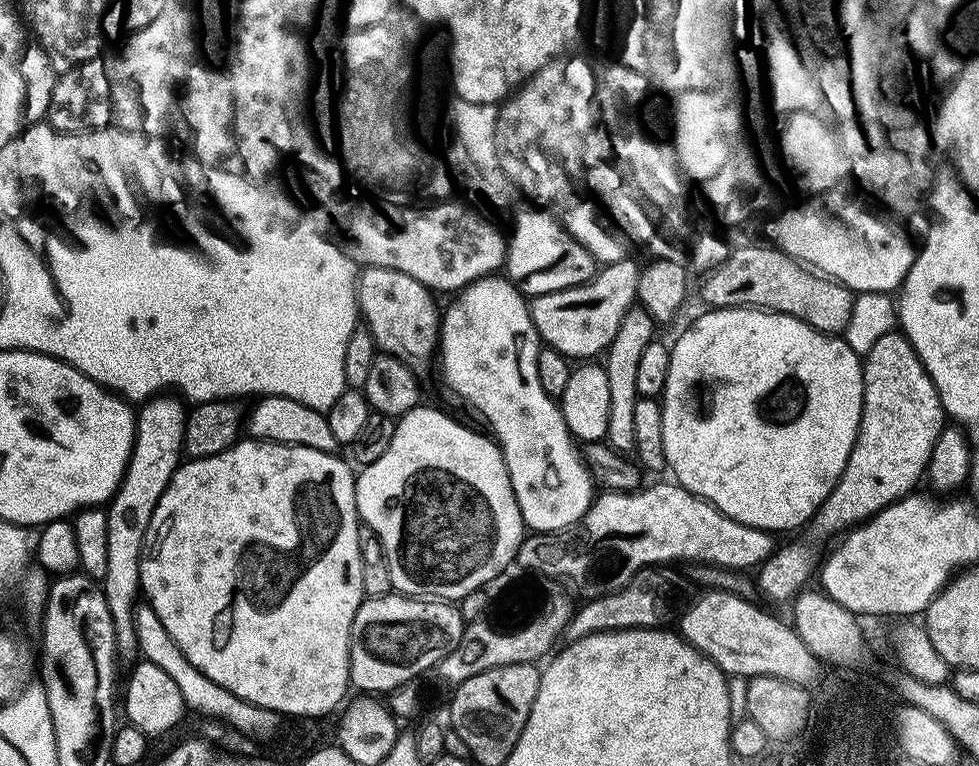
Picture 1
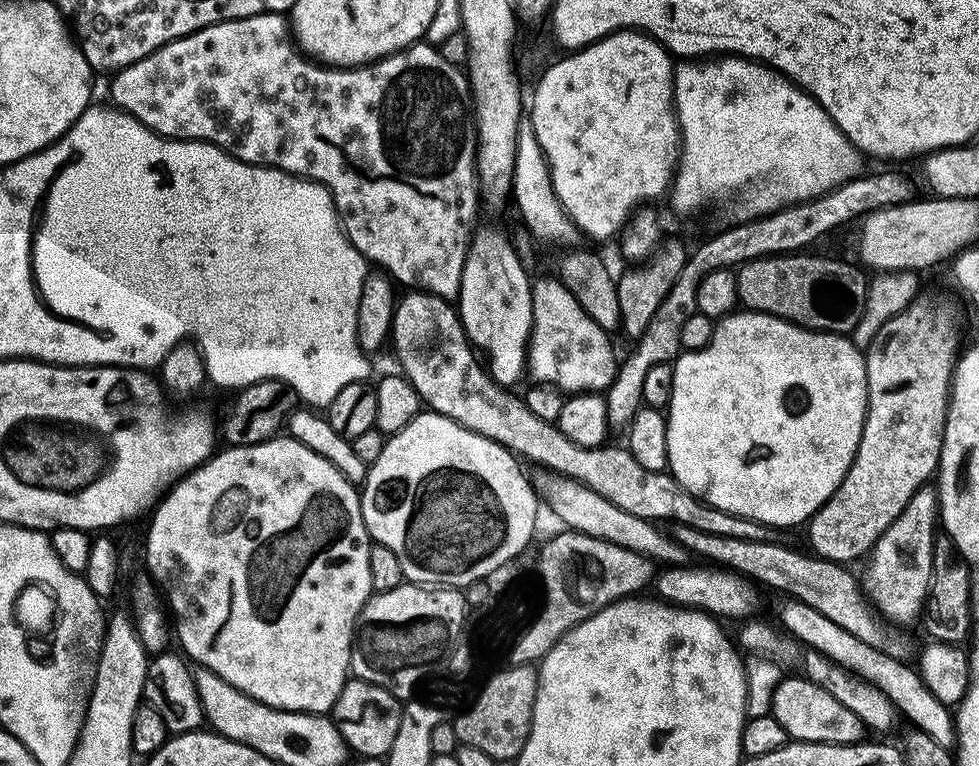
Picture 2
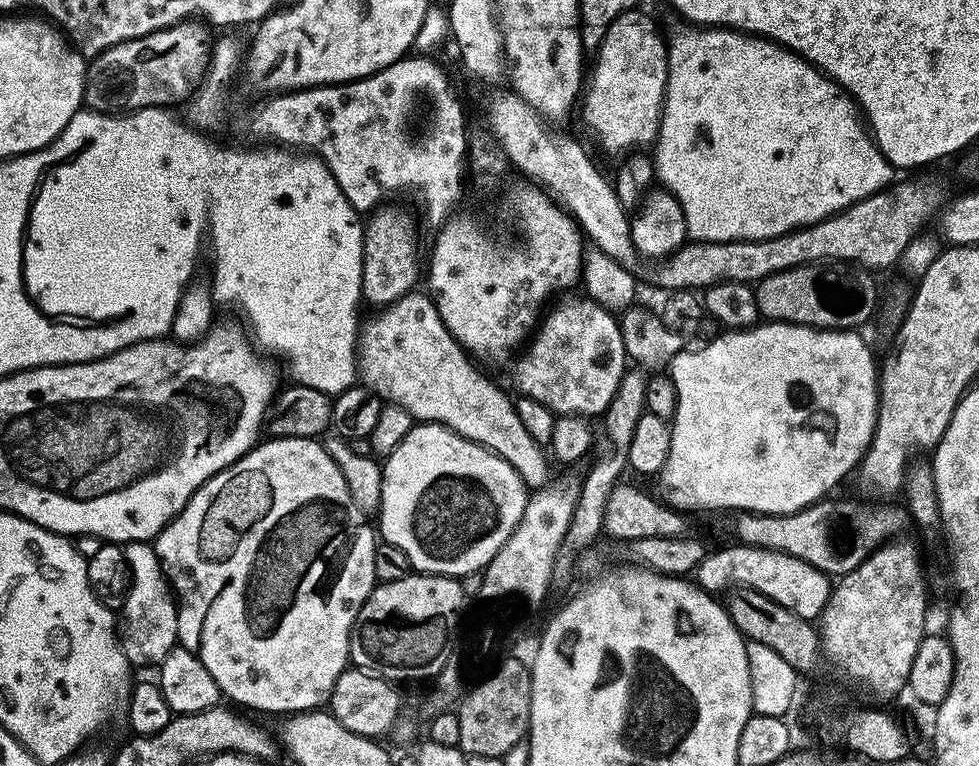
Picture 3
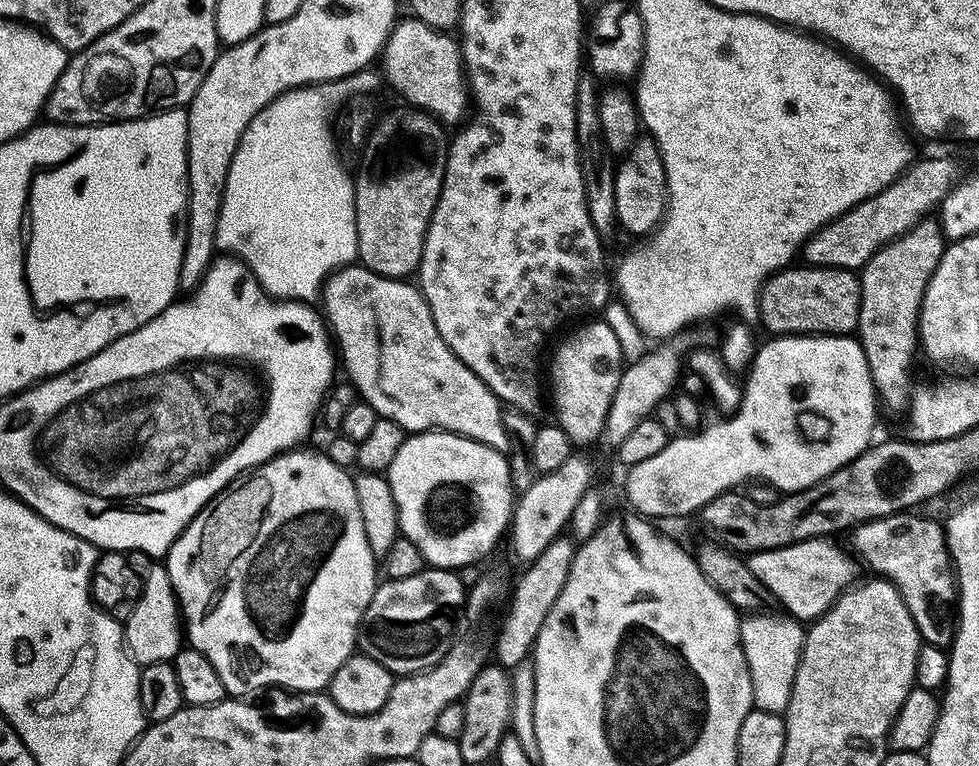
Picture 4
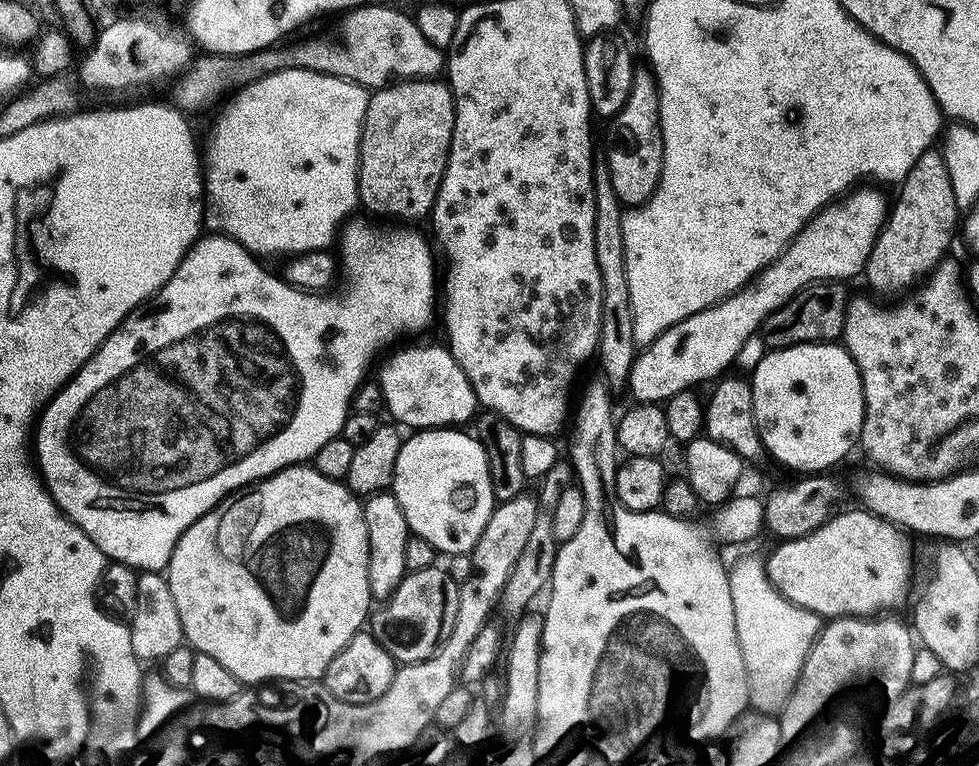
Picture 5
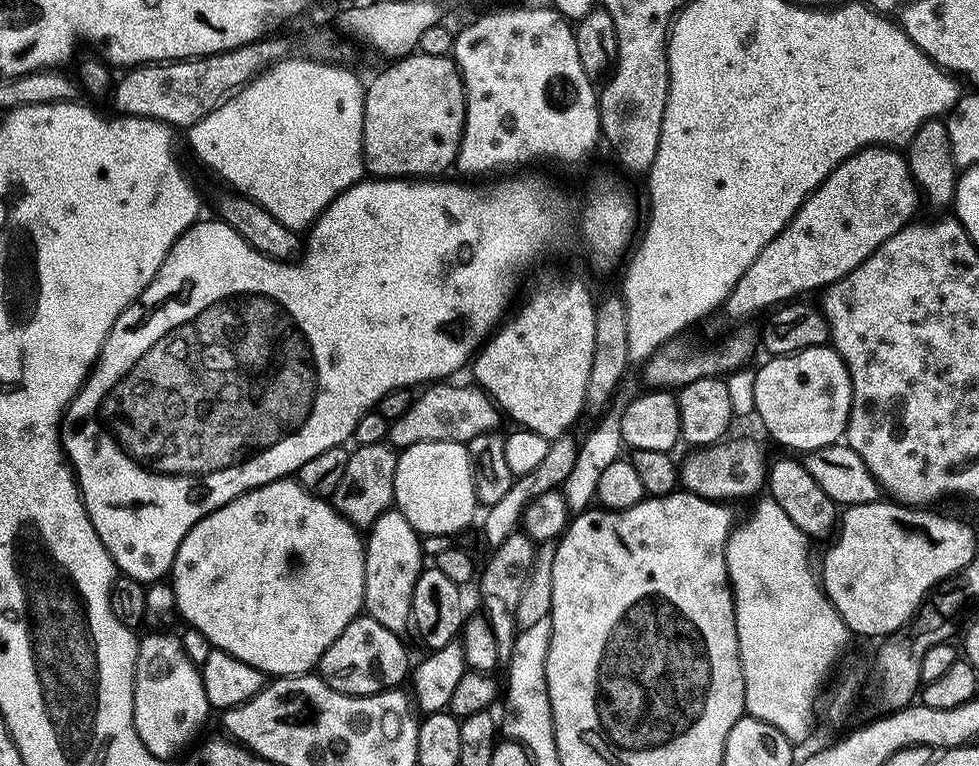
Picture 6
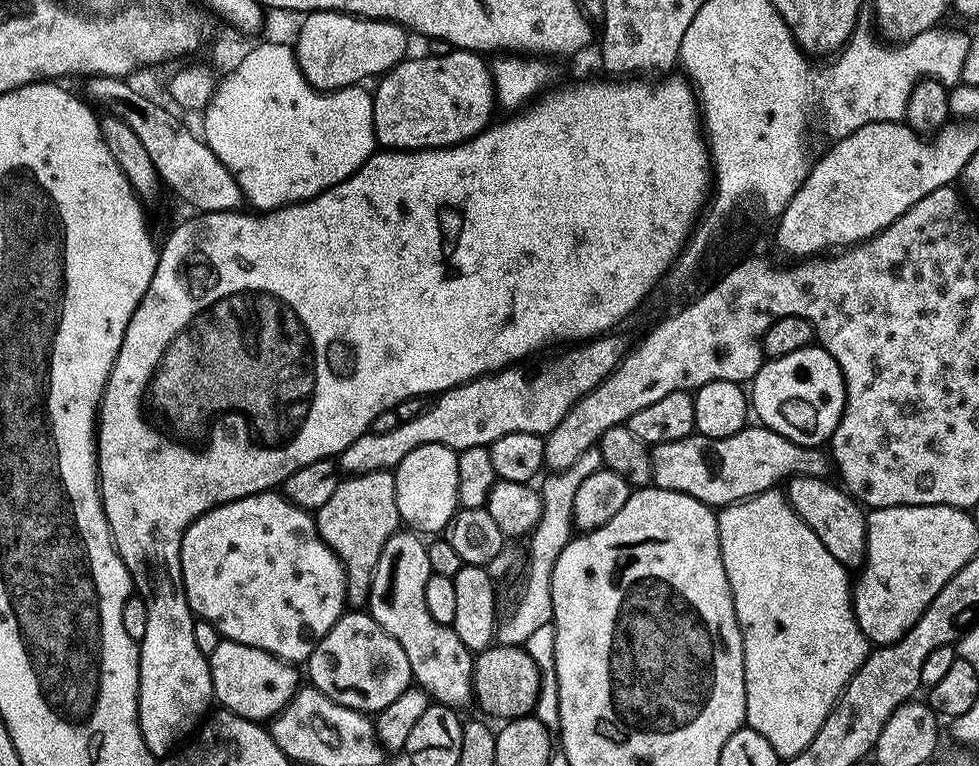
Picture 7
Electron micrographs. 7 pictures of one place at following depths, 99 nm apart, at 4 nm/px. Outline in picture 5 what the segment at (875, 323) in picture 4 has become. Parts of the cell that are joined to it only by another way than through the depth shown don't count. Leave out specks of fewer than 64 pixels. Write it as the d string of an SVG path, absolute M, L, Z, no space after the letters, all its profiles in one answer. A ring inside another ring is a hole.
M936 148L930 149L918 160L914 170L910 172L904 183L900 186L900 198L893 205L889 213L889 220L884 225L876 240L875 248L868 255L867 266L864 271L869 286L880 294L898 294L909 289L911 291L926 277L930 276L933 269L945 259L952 244L954 232L960 226L960 209L954 192L953 181L946 166L943 153Z

